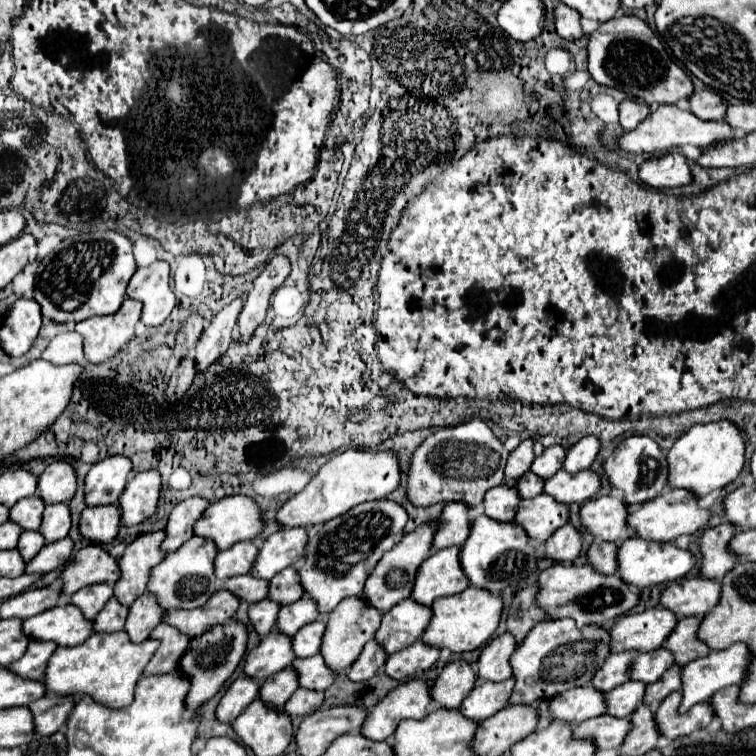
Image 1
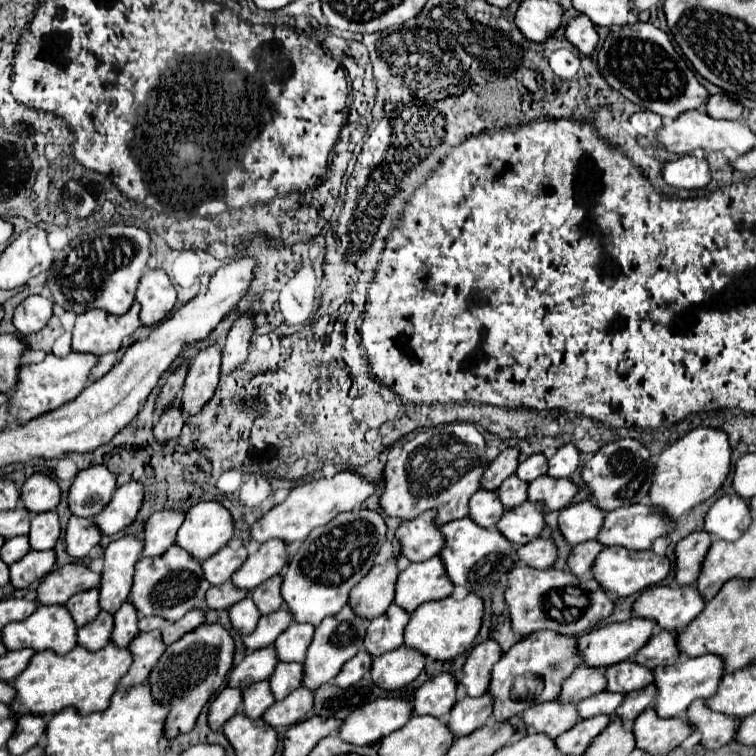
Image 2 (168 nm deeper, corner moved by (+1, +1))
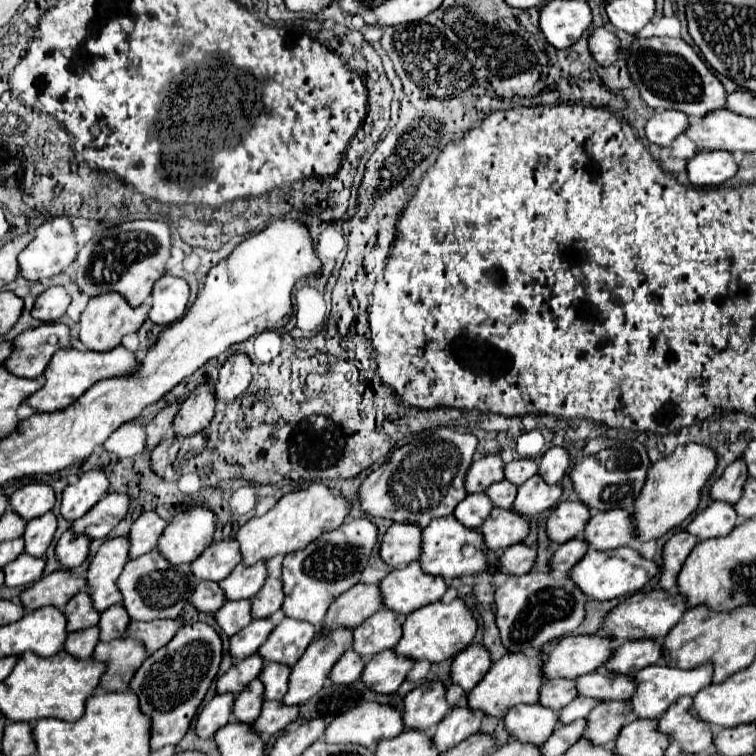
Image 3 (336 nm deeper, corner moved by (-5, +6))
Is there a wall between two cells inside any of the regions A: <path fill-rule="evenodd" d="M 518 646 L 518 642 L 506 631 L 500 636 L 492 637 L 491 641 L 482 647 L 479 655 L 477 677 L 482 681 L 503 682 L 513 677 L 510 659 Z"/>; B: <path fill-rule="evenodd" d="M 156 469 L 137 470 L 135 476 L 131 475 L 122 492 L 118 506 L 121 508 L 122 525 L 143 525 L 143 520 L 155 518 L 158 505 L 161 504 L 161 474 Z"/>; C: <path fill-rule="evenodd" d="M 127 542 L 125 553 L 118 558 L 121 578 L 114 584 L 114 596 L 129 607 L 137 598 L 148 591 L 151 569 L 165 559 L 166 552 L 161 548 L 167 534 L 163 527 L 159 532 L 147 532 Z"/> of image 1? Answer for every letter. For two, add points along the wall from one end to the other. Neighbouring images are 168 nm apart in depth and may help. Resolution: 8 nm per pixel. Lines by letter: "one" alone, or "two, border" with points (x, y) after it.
A: one
B: one
C: one

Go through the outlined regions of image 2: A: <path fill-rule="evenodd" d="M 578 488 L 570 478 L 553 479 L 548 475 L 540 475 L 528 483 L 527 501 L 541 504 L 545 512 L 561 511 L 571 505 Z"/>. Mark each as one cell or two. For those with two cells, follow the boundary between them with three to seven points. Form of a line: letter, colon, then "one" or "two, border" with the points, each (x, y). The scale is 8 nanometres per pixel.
A: one

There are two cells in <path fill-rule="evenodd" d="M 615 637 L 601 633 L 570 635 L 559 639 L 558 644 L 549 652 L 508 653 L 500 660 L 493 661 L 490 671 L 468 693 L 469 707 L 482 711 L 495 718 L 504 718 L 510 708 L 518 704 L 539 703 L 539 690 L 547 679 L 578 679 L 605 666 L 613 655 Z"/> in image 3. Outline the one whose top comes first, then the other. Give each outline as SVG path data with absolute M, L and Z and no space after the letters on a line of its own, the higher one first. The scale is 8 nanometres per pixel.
M601 633L570 635L559 639L543 665L547 679L578 679L605 666L613 655L615 637Z
M535 651L530 653L508 653L500 660L493 661L490 671L468 693L469 707L473 711L482 711L495 718L504 718L510 708L518 704L539 703L539 690L547 682L543 675L543 665L547 663L548 653Z

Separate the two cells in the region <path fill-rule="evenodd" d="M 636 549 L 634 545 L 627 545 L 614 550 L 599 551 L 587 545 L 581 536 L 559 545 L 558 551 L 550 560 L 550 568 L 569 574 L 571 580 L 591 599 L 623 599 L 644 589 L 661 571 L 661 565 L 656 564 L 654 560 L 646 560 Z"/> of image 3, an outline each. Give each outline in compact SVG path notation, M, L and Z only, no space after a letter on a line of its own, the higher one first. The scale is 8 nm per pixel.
M582 536L559 545L558 551L554 553L552 560L550 560L550 568L569 574L571 568L574 568L575 564L582 560L589 548L591 546L587 545Z
M634 545L621 546L614 550L599 551L589 548L582 560L571 568L571 580L591 599L607 601L625 598L644 589L646 584L661 571L661 565L646 560Z

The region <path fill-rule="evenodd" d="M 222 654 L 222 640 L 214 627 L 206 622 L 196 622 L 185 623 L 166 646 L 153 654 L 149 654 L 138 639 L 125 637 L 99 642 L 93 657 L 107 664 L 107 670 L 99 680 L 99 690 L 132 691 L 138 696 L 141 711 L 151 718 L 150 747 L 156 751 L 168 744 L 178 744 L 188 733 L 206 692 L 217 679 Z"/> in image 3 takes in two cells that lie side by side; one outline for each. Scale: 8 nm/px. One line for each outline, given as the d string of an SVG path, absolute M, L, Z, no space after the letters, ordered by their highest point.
M196 622L185 623L166 646L149 654L143 661L132 677L130 688L138 696L141 711L151 718L151 750L176 745L188 733L206 692L217 679L222 654L222 640L214 627L206 622Z
M129 637L99 642L93 657L107 664L107 670L99 680L99 690L110 692L131 691L130 682L143 661L146 661L149 652L138 639Z

